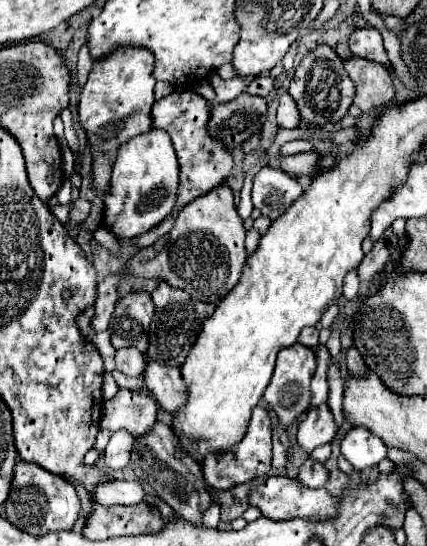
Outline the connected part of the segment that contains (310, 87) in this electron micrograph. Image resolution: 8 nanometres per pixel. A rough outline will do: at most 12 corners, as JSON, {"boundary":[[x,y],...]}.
{"boundary":[[308,52],[290,94],[308,124],[340,122],[354,98],[340,56]]}

